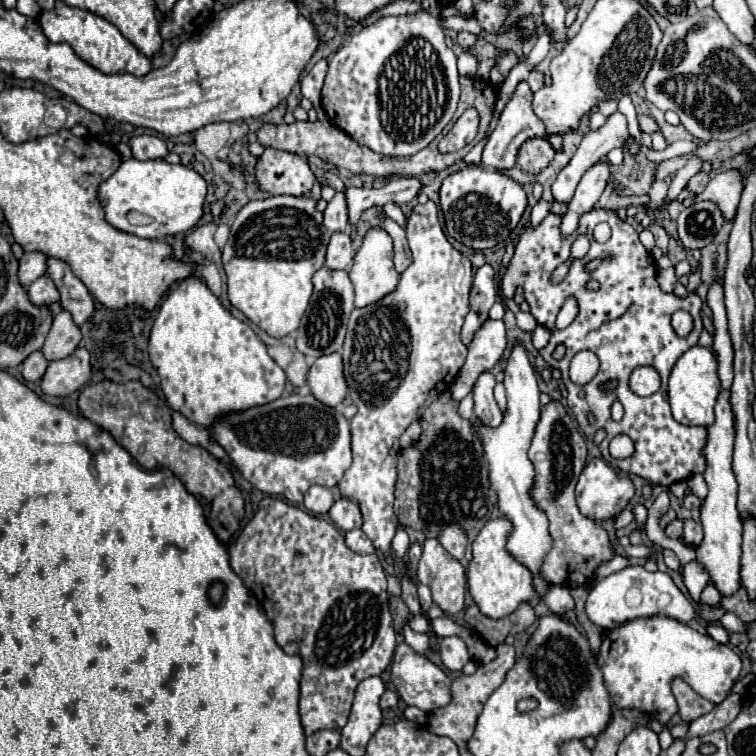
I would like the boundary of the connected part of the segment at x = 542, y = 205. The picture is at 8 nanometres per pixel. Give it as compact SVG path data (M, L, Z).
M542 200L537 202L533 210L531 210L531 228L535 228L535 226L541 224L541 220L549 214L551 205L552 203L547 203Z

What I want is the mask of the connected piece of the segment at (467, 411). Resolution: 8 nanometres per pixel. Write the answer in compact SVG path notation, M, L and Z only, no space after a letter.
M470 392L463 400L460 401L458 412L461 417L473 421L475 419L473 412L473 394Z

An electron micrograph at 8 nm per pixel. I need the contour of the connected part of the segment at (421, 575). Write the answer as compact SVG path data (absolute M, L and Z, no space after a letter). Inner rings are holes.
M437 538L423 542L417 578L419 584L429 586L433 602L445 614L457 614L465 608L465 568L449 552L445 552Z

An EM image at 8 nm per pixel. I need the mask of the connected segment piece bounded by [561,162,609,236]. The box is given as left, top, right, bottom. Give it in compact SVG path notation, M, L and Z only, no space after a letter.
M595 164L585 172L581 178L573 200L567 206L567 212L561 216L561 236L571 236L577 232L579 218L585 212L591 212L595 208L595 202L603 194L609 180L609 166L607 164Z

